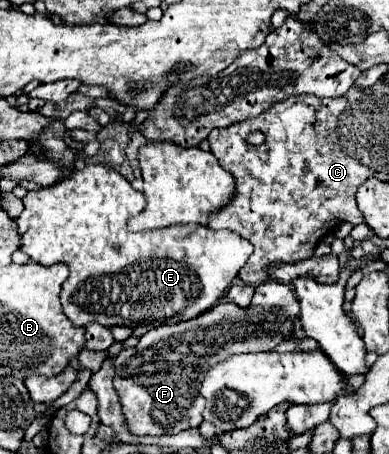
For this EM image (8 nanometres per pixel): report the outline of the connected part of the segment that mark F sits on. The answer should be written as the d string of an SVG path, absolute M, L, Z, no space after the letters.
M265 281L255 289L253 303L247 309L241 309L235 303L219 301L213 309L209 309L207 313L191 321L153 327L151 331L147 331L135 347L125 349L115 357L113 385L123 407L123 417L129 433L131 435L175 435L185 429L199 427L203 421L201 413L205 409L205 401L203 397L199 397L199 377L203 377L205 369L237 353L271 351L275 345L291 337L291 329L295 327L297 317L299 317L299 301L291 291L291 287L279 281Z

